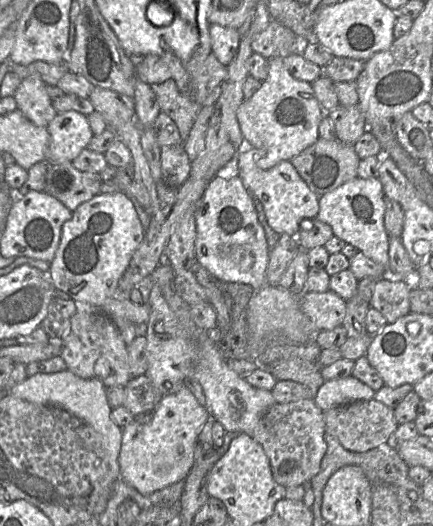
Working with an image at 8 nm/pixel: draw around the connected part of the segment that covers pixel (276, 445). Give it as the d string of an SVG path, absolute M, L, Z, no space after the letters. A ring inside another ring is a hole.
M312 399L275 403L255 427L252 438L263 447L274 480L285 488L309 483L319 472L327 450L323 412ZM287 460L293 460L295 466L290 472L281 474L279 467Z

